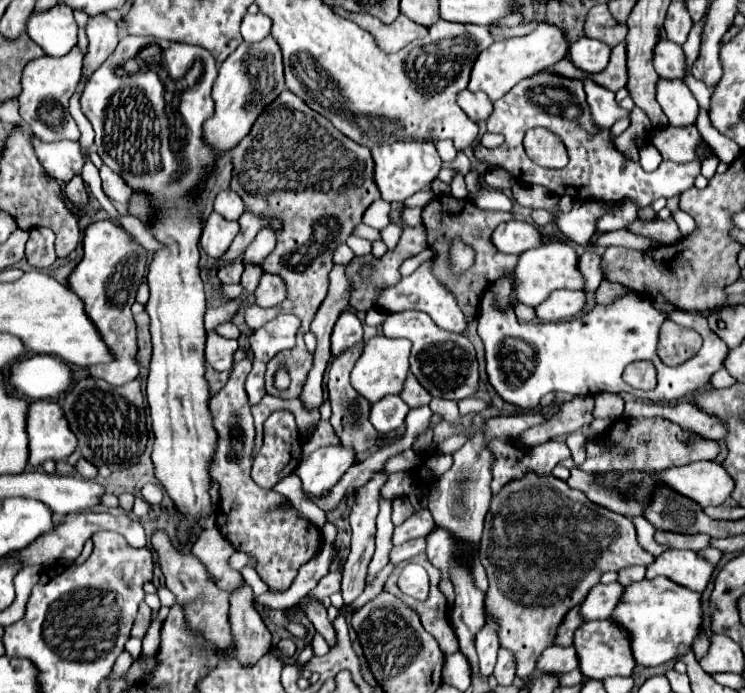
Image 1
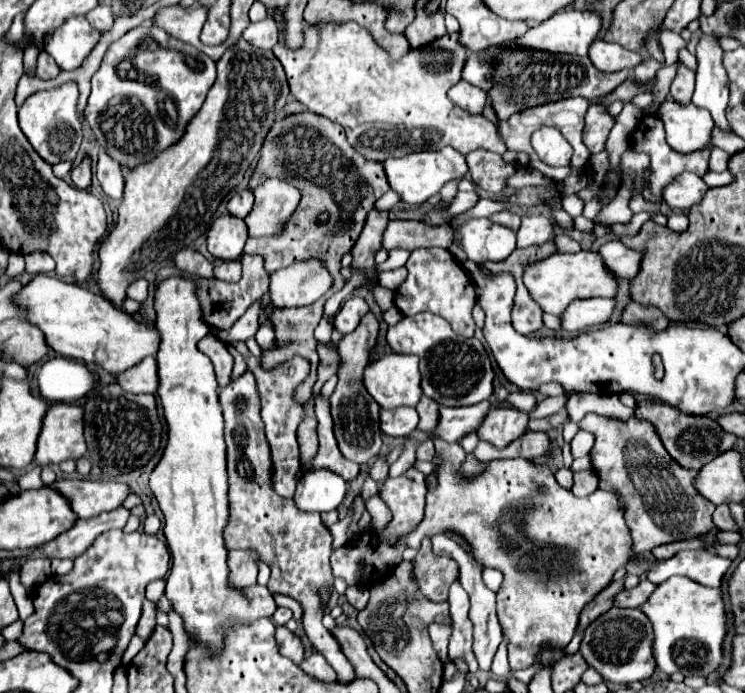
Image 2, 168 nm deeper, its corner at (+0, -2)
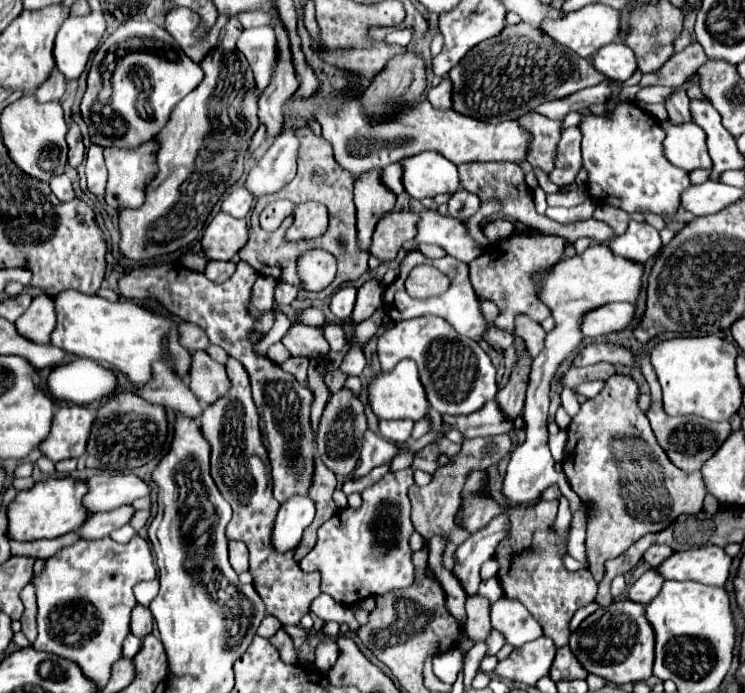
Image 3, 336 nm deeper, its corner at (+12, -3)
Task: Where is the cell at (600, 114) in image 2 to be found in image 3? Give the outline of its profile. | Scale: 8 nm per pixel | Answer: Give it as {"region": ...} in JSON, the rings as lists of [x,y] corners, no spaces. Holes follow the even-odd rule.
{"region":[[[576,126],[562,132],[562,138],[556,148],[554,170],[550,172],[550,180],[554,184],[574,184],[576,174],[582,168],[580,140],[582,140],[582,132]]]}

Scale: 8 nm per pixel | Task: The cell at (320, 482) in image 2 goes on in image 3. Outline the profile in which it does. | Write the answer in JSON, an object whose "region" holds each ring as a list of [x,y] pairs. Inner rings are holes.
{"region":[[[294,496],[286,500],[276,516],[274,530],[272,530],[272,546],[276,552],[294,550],[300,540],[302,532],[310,526],[314,518],[314,502],[308,496]]]}

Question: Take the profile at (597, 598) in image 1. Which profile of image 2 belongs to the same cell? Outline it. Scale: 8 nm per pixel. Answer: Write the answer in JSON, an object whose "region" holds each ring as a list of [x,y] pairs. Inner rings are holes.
{"region":[[[644,579],[634,589],[624,589],[620,593],[616,593],[612,603],[614,603],[614,607],[640,607],[640,603],[644,603],[644,599],[648,599],[648,595],[654,589],[656,589],[656,585],[650,583],[648,579]]]}

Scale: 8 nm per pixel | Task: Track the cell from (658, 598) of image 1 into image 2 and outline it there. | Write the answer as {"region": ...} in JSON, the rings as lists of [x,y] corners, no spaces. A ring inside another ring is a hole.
{"region":[[[670,577],[652,591],[642,603],[640,611],[650,619],[654,629],[652,653],[656,667],[666,675],[682,671],[688,675],[708,675],[720,661],[720,647],[726,633],[726,615],[722,603],[722,591],[704,587],[686,577]]]}

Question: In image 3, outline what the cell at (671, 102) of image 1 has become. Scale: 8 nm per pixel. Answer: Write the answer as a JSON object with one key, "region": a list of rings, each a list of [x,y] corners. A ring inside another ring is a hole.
{"region":[[[666,120],[662,124],[666,132],[664,140],[664,154],[668,160],[682,168],[682,170],[698,170],[698,168],[712,168],[712,158],[706,146],[706,134],[698,124],[684,124],[676,126]]]}

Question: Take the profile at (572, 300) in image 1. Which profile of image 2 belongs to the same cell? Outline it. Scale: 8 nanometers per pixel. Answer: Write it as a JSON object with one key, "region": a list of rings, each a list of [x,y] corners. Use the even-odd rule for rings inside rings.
{"region":[[[576,299],[560,315],[564,331],[584,331],[588,327],[600,325],[610,319],[614,309],[614,299]]]}

